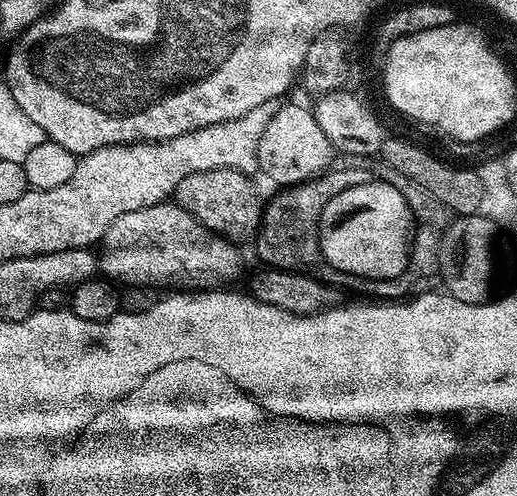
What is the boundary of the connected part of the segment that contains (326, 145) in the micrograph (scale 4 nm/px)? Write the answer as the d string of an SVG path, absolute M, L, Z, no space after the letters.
M279 106L269 128L261 135L259 170L267 173L280 187L295 186L298 182L316 178L332 165L333 147L329 136L321 132L314 113L303 106Z

